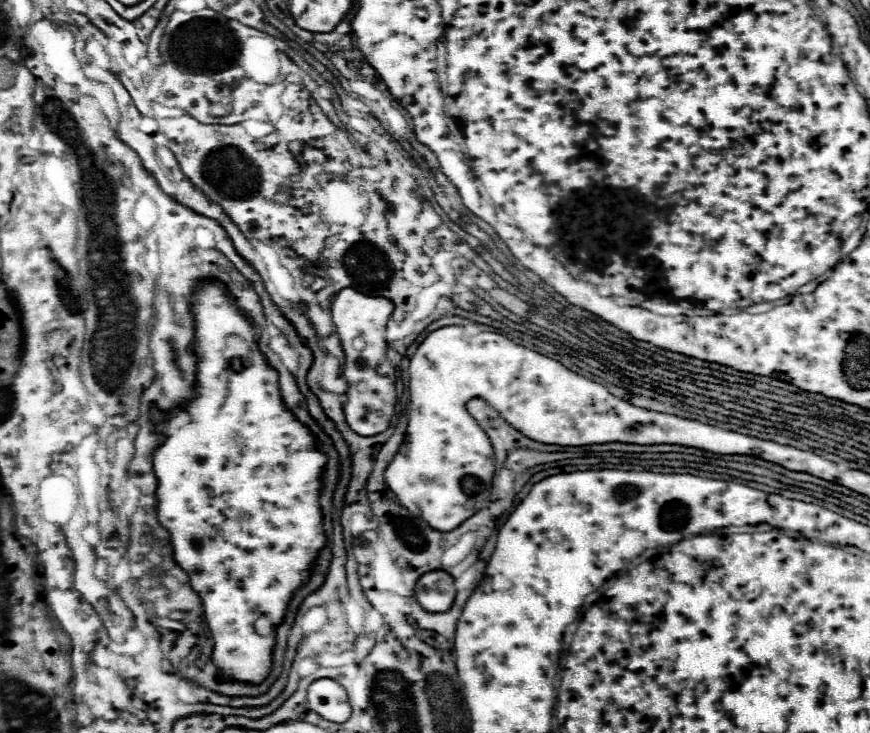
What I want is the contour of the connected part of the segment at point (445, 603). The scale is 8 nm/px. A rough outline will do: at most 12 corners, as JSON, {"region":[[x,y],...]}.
{"region":[[425,573],[415,587],[423,609],[447,611],[455,599],[453,577]]}

